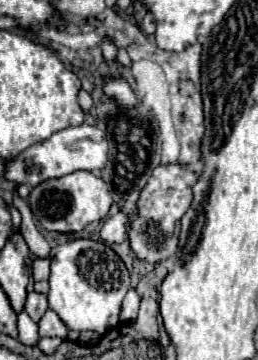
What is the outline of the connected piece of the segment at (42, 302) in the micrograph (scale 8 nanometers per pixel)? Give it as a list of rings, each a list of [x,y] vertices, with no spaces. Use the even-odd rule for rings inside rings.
[[[31,292],[27,296],[27,302],[25,302],[25,312],[31,316],[31,320],[39,322],[45,310],[47,310],[47,296],[45,294],[37,294],[37,292]]]

